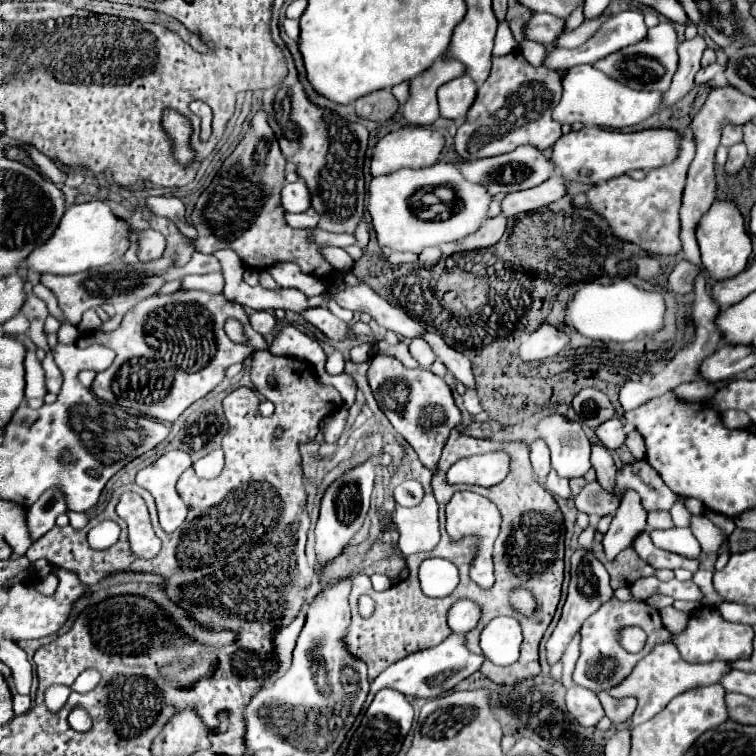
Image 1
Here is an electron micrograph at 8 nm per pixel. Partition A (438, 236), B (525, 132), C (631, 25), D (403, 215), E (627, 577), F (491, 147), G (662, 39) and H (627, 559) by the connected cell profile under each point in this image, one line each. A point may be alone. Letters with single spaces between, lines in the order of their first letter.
A D
B F
C
E H
G

